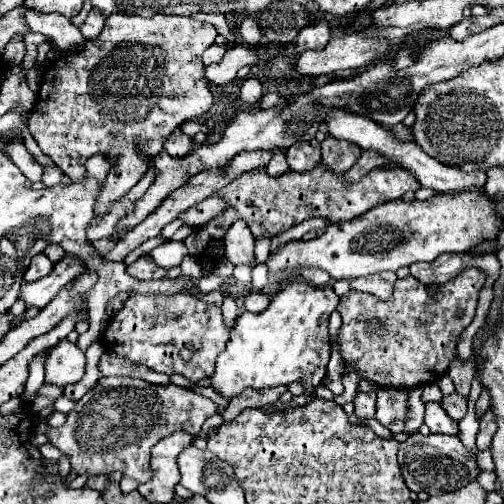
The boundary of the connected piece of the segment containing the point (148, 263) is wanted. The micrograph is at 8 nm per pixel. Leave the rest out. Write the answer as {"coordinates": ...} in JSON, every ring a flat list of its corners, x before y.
{"coordinates":[[139,256,131,266,127,266,127,274,131,274,137,280,153,280,153,278,157,280,157,278,163,278,167,270,157,266,151,260,151,256]]}

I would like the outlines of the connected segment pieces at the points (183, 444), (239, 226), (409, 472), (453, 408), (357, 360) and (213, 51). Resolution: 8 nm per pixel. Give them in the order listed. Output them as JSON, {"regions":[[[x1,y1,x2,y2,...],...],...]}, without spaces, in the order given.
{"regions":[[[175,432,167,438,163,438,161,442,157,442,151,450,151,468,155,472,155,476,147,482,147,484,141,484,137,490,149,500,149,502,171,502,173,496,175,496,175,484,179,484,179,468,177,468,177,456,193,444,193,436,191,434,185,434,185,432]],[[237,220,229,226,225,238,225,258,229,262,255,262,255,254,253,254,253,246,255,246,255,238,247,226,245,220]],[[419,432,411,434,407,442,399,448,399,464,405,478,405,484,413,492,427,492,429,496,443,494,457,490,469,482,469,478,479,478,481,470,477,466,477,454,469,450,459,436,445,436,445,434,429,434,421,436]],[[457,392,445,396,445,398,441,400,441,404,443,404,445,412,447,412,455,422,463,420,465,414,467,414,467,398,461,398]],[[467,268,455,280,440,285,439,292,431,296,417,278,407,276,395,282,395,292,389,302,379,302,369,294,351,290,341,296,337,306,343,316,339,332,343,360,353,362,359,376,377,386,415,388,437,382,455,356,457,336,475,316,485,280,487,274,481,268]],[[213,44,213,46,209,46,209,48,205,50,205,54,203,54,203,64,205,64,205,66,215,64,215,62,219,62,219,60,223,58,223,54,225,54,225,48]]]}

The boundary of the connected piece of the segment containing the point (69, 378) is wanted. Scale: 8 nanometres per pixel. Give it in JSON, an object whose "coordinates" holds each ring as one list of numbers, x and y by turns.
{"coordinates":[[67,340,53,348,45,360,45,382,59,388,65,388,71,382,79,382,83,372,85,352]]}

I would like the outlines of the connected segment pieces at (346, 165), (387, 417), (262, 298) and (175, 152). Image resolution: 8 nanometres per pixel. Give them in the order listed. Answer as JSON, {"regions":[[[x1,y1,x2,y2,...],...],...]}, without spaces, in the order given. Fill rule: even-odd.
{"regions":[[[331,136,325,138,325,142,321,142,322,161,333,174,341,174,347,172,357,158,361,156,361,148,353,146,351,142,345,140,335,140]],[[377,388,377,414,375,418,389,428,393,434,399,434,405,430,407,422,407,400,409,390,401,388]],[[251,292,245,296,245,308,255,314,265,312,269,302,271,302,271,294,265,294,265,292]],[[177,126,177,130,173,130,173,134,165,140,165,150,173,156,173,158,183,158,185,154,189,154,191,148,191,138,187,134,181,132,181,128]]]}

